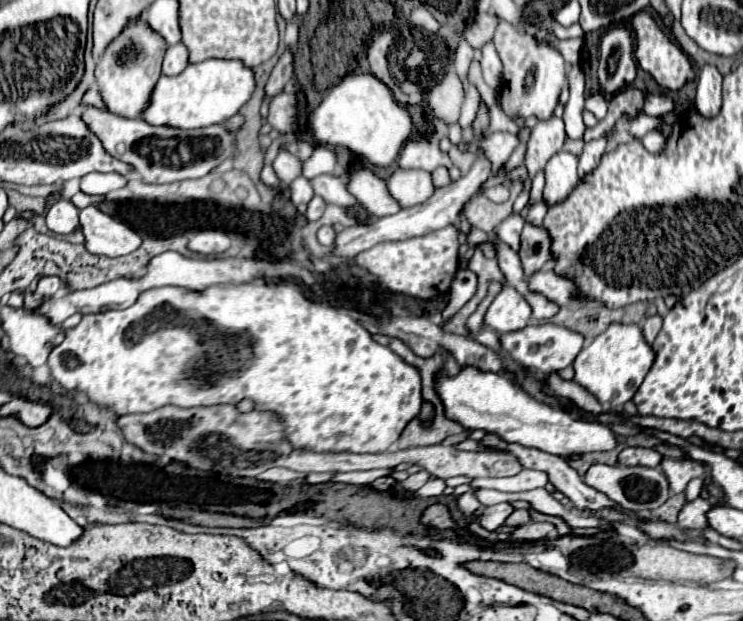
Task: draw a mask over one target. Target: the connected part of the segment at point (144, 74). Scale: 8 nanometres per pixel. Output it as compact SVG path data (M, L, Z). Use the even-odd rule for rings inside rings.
M132 22L124 28L124 34L116 38L102 60L96 64L96 80L100 84L100 94L112 114L124 118L138 118L148 106L154 86L160 78L160 62L164 58L166 42L160 42L144 22Z

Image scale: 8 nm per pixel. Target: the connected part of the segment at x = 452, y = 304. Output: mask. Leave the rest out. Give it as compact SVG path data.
M458 268L450 290L448 290L448 304L442 310L442 322L446 324L476 292L476 274L468 268Z

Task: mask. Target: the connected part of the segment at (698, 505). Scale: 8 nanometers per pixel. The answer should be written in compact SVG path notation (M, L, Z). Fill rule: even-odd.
M696 498L694 502L684 504L684 508L678 514L678 526L682 530L694 530L694 532L704 532L708 528L708 518L706 512L714 508L712 500Z

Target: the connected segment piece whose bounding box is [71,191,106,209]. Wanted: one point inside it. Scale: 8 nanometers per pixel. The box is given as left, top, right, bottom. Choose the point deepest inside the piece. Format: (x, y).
(80, 200)

